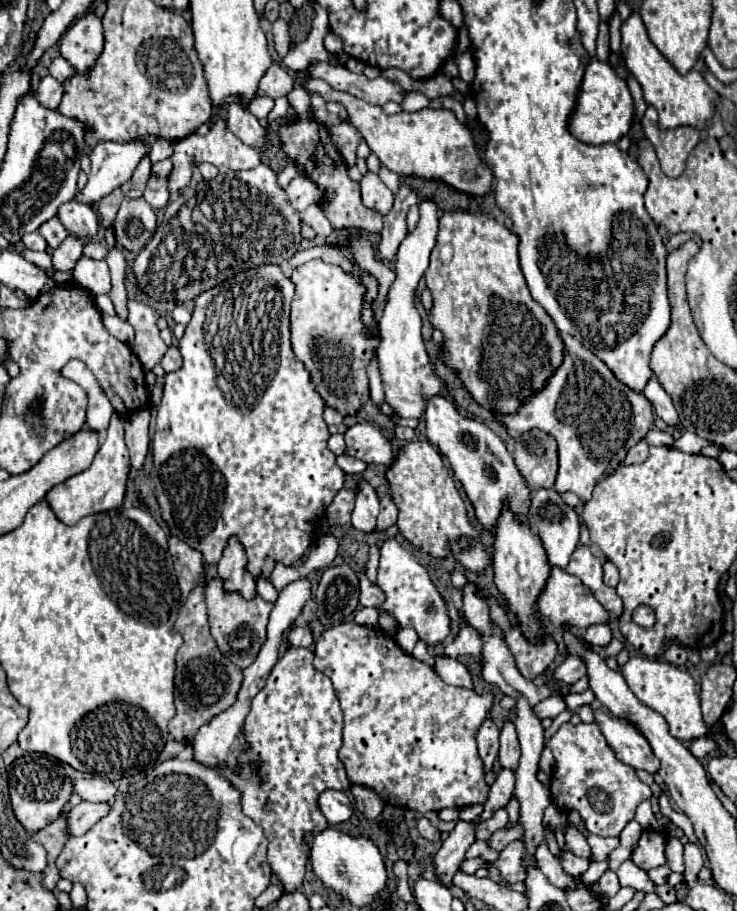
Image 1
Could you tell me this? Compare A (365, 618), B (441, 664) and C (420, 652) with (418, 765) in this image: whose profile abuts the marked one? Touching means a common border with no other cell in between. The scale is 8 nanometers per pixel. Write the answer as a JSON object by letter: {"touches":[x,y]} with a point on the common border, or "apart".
{"A":{"touches":[365,625]},"B":{"touches":[449,683]},"C":{"touches":[422,661]}}

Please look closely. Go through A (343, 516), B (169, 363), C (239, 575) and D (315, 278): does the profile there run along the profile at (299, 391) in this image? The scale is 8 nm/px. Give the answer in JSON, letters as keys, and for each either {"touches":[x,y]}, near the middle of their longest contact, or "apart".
{"A":{"touches":[332,501]},"B":{"touches":[181,361]},"C":{"touches":[244,553]},"D":{"touches":[293,349]}}

